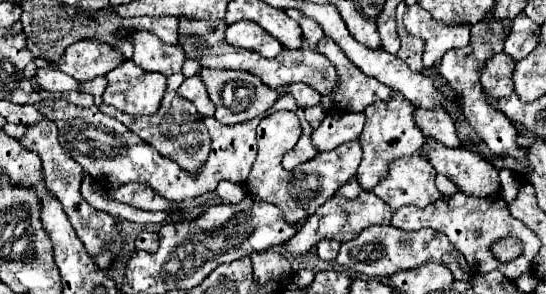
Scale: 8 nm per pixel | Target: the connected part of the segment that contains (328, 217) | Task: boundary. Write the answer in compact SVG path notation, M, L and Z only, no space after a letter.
M362 190L358 198L350 200L350 198L342 198L342 196L334 196L330 198L324 208L318 208L316 214L312 214L304 224L302 228L296 232L296 236L292 240L286 242L286 250L290 254L306 254L316 242L320 242L322 238L334 238L334 240L340 240L340 242L346 242L346 240L352 240L356 238L366 226L374 226L374 224L390 224L390 218L392 218L392 212L390 208L386 208L386 204L382 200L378 200L378 196L374 196L374 192L370 190Z

